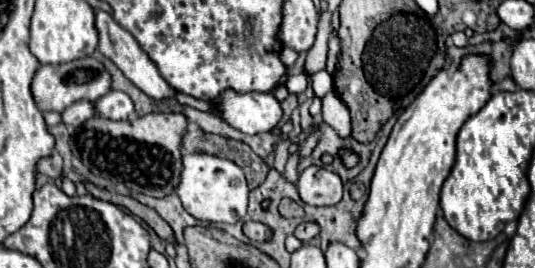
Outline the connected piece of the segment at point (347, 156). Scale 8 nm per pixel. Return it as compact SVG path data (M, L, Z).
M340 148L338 150L338 156L340 156L340 160L342 160L342 164L346 166L346 168L352 168L352 166L356 166L358 164L358 154L354 152L354 150L350 150L350 148Z

